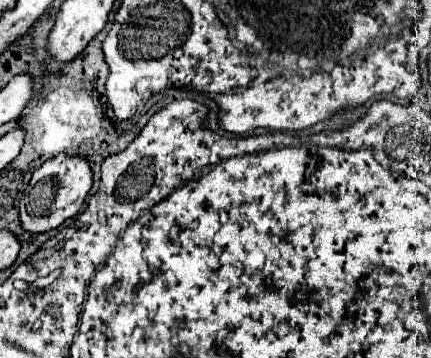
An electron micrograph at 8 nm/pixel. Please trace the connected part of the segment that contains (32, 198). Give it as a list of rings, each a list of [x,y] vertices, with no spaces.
[[[58,154],[48,158],[32,176],[30,186],[24,190],[24,200],[20,200],[20,220],[22,228],[32,234],[48,232],[60,226],[64,220],[78,214],[92,190],[92,166],[88,156]]]

